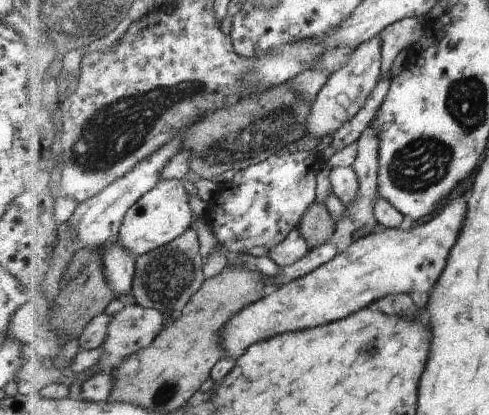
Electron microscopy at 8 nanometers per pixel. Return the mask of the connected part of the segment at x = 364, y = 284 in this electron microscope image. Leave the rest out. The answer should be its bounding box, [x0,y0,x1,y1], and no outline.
[222,196,468,360]

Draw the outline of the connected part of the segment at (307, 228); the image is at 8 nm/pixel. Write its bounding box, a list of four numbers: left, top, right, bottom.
[299,202,336,250]

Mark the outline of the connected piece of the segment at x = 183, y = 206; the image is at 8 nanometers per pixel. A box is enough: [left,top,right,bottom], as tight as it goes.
[119,178,195,257]

